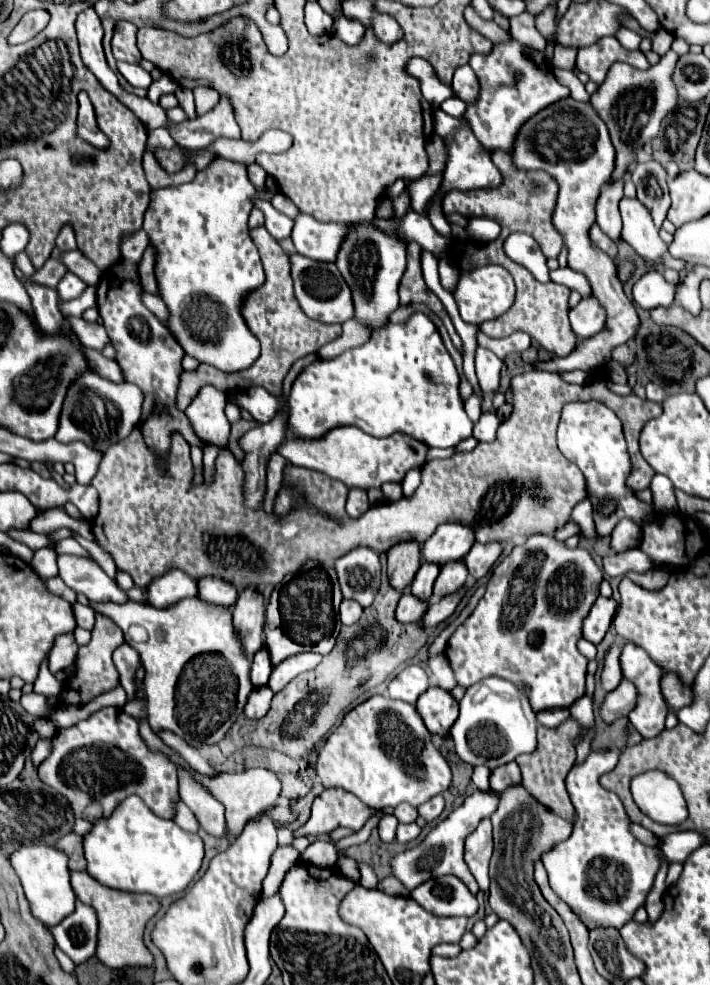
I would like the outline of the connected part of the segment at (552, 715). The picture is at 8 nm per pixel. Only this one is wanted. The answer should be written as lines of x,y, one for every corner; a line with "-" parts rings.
546,708
546,710
540,710
538,714
538,722
542,724
542,726
558,726
558,724
562,724
564,720
568,720
568,716
570,716
570,712
568,712
568,708

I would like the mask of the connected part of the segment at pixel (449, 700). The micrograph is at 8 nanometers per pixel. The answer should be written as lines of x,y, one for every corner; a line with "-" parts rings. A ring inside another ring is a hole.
430,686
418,698
416,710
432,734
450,734
450,728
458,718
458,702
438,686

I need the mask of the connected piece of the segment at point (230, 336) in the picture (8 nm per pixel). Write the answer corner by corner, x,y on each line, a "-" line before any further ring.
218,158
210,168
200,170
192,182
152,192
150,206
144,214
144,232
150,238
150,246
156,250
154,274
158,294
168,306
168,328
188,356
222,372
246,370
260,356
260,342
242,316
242,302
246,296
266,282
258,248
252,242
248,228
254,196
258,196
258,192
248,180
246,164

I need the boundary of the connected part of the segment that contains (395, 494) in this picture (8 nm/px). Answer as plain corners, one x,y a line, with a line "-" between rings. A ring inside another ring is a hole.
384,484
382,492
384,492
386,502
394,502
394,500
402,498
402,486
400,484

